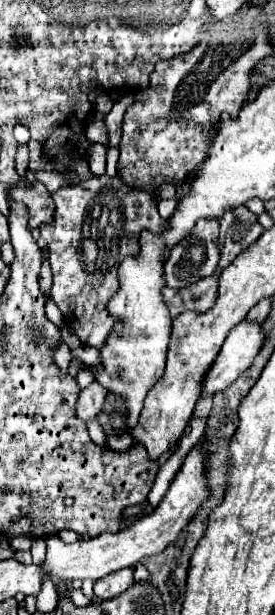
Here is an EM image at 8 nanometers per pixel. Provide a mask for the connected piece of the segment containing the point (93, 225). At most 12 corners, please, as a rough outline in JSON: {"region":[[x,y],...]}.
{"region":[[121,177],[53,193],[49,297],[83,345],[139,235],[163,233],[153,193]]}

